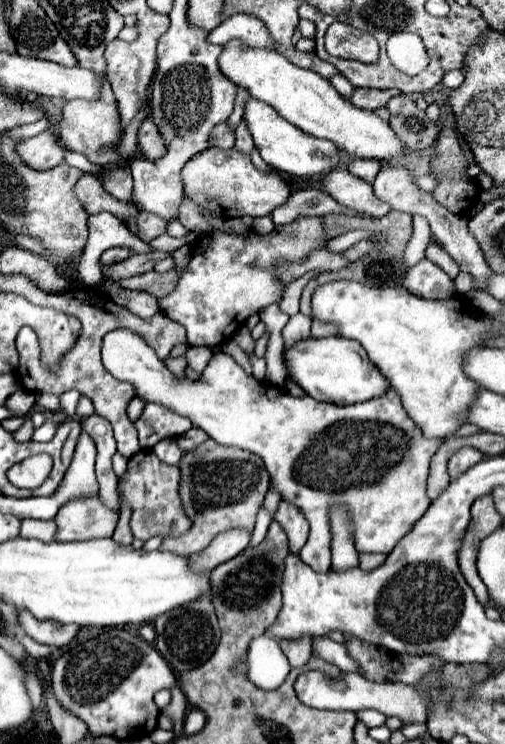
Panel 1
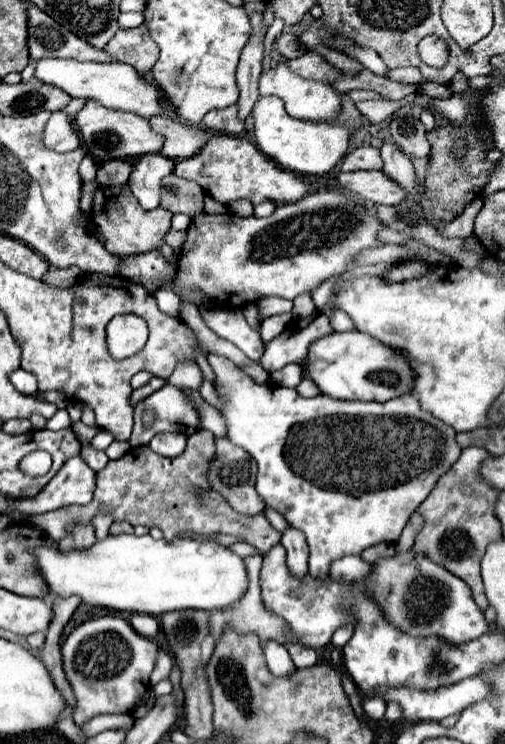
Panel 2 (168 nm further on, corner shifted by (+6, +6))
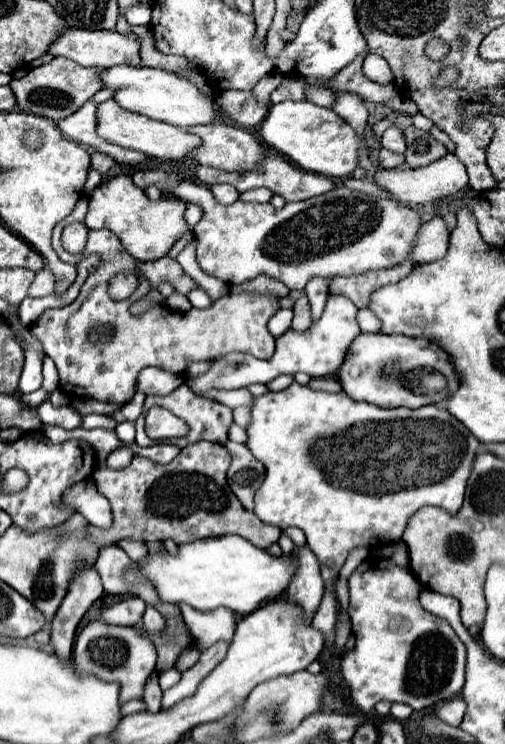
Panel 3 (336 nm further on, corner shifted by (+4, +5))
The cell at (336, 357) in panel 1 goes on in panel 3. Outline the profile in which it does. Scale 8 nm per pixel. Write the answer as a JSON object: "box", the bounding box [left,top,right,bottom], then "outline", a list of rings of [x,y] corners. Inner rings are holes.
{"box":[339,333,459,409],"outline":[[[361,333],[353,341],[351,353],[347,353],[343,369],[339,369],[339,381],[351,399],[375,403],[387,409],[417,409],[441,403],[459,387],[459,375],[451,363],[451,355],[435,341],[385,333]]]}

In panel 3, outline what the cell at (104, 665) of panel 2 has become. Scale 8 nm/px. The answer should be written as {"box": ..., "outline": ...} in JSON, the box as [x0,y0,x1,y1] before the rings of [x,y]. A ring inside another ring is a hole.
{"box":[73,621,155,703],"outline":[[[91,621],[79,633],[73,647],[73,661],[79,671],[87,671],[97,675],[103,681],[119,681],[121,683],[121,703],[131,699],[143,699],[143,689],[151,671],[155,671],[155,647],[153,643],[141,635],[137,627],[121,627],[107,625],[103,621]]]}

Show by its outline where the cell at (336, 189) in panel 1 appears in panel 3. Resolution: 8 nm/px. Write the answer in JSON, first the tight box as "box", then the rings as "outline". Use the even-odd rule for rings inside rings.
{"box":[375,153,469,205],"outline":[[[447,153],[439,161],[427,165],[427,167],[419,167],[419,169],[407,169],[407,171],[385,169],[385,171],[379,171],[375,175],[375,181],[379,181],[387,191],[391,191],[395,197],[399,197],[401,201],[405,201],[409,205],[435,203],[435,201],[451,197],[451,195],[455,195],[455,193],[459,193],[459,191],[469,187],[467,169],[453,153]]]}

